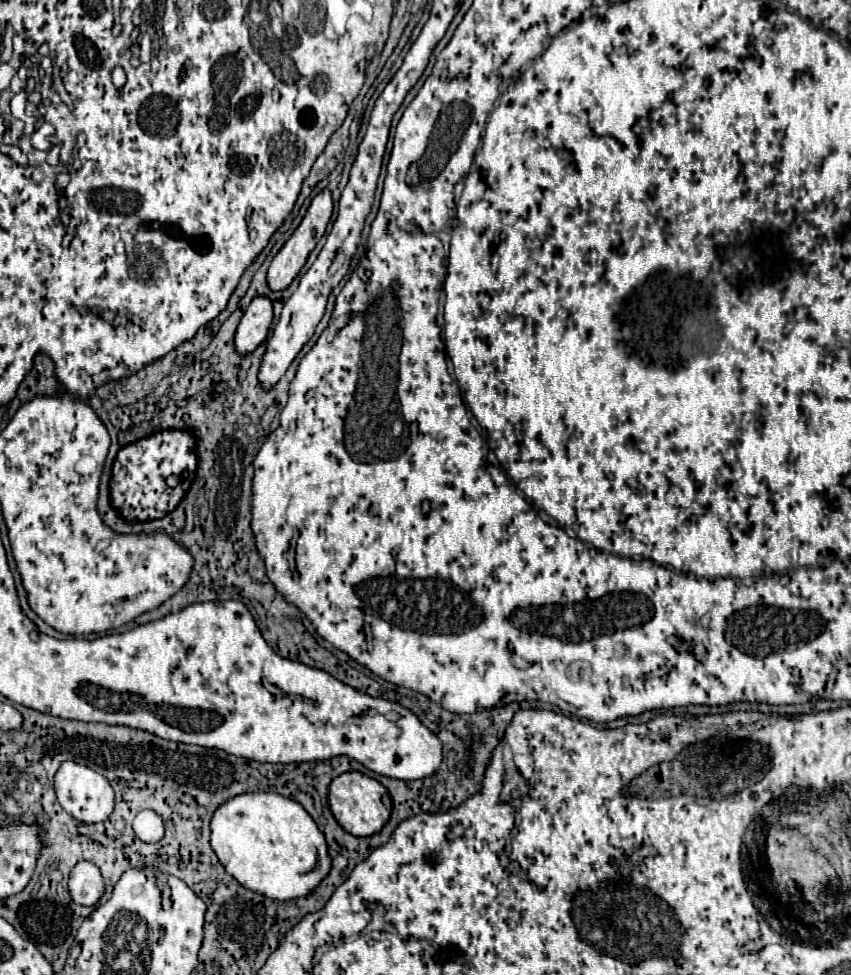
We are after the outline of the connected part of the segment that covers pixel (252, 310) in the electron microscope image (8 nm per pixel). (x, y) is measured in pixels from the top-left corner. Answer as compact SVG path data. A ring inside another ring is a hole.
M256 297L242 315L234 335L234 349L238 355L250 355L268 337L272 325L272 303L266 297Z

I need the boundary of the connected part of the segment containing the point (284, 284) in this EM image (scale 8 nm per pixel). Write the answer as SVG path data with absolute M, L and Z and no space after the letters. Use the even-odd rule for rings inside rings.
M324 189L320 195L314 197L306 217L302 219L302 223L298 225L298 229L292 233L292 237L286 241L286 245L278 251L278 255L272 259L270 263L270 269L268 269L268 287L270 291L284 291L290 287L290 283L294 281L294 277L300 273L300 269L304 267L310 251L316 247L316 243L322 239L324 231L326 231L326 225L332 217L332 197L330 197L330 191Z

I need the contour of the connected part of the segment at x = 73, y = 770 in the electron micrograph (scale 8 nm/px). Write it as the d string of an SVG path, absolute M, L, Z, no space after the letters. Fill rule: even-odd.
M66 761L60 765L58 773L54 775L54 789L56 789L56 797L60 805L64 807L64 811L70 813L78 821L100 823L100 821L106 821L110 813L114 811L116 797L114 797L114 789L110 781L104 775L92 771L90 767L82 767L74 761Z

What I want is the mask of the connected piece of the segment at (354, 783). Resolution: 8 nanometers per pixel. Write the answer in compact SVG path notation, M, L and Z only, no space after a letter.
M346 771L332 779L328 791L328 805L334 819L356 837L370 837L372 833L380 831L390 817L390 799L386 787L360 771Z

